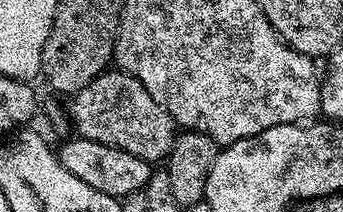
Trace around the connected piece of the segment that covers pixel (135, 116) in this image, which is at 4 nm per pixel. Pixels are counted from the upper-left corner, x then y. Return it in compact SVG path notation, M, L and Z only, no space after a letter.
M104 72L92 79L88 87L73 94L71 101L74 102L70 109L68 105L68 113L72 125L74 121L73 132L77 136L120 147L120 151L140 155L140 159L151 163L162 163L169 157L176 136L176 123L172 115L168 115L168 111L164 111L164 107L160 107L152 95L148 95L144 83L140 83L131 73Z

